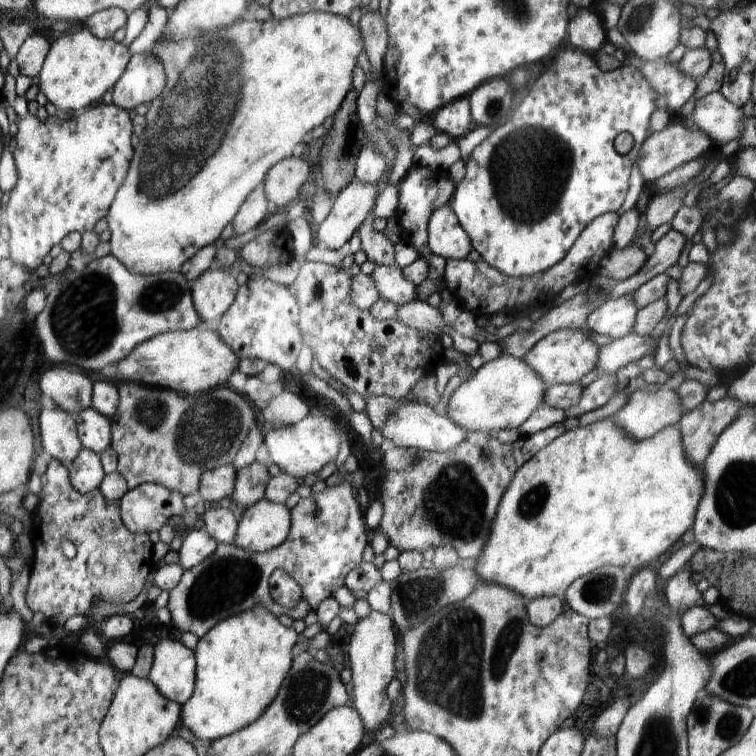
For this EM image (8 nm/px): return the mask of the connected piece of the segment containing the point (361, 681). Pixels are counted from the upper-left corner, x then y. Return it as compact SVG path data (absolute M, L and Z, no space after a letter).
M372 610L371 614L359 620L351 636L349 645L349 666L354 684L354 706L364 721L366 730L376 730L390 714L390 699L387 688L392 678L396 676L394 660L396 660L395 621L390 613Z

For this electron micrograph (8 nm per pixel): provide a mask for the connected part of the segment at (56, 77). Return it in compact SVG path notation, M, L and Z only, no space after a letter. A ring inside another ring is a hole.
M88 28L62 34L62 38L52 42L44 67L38 73L39 90L62 115L77 113L78 108L100 102L104 92L112 90L112 86L126 72L128 60L131 60L130 50L124 42L116 42L113 38L99 39Z

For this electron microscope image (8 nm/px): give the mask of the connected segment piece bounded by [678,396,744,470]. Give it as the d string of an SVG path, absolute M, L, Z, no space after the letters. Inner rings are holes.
M726 396L713 403L705 400L697 409L684 414L678 429L682 434L684 452L694 466L702 470L715 441L738 417L741 407L744 407L742 403Z

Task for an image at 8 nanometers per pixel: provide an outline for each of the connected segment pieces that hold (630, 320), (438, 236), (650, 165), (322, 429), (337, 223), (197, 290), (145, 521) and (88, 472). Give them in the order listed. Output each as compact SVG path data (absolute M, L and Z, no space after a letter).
M632 295L608 299L587 318L587 329L598 334L606 334L612 339L619 339L632 332L637 308Z
M450 204L435 210L427 231L430 235L427 242L428 248L445 260L466 259L468 252L472 250L471 237L463 229L458 215Z
M672 122L664 130L653 131L650 137L644 141L643 150L639 158L638 170L646 182L658 181L660 177L666 176L672 170L687 162L694 161L698 156L702 156L706 150L713 150L716 145L713 144L710 136L701 130L688 130L680 122Z
M306 415L298 424L283 429L272 429L264 436L264 448L268 450L268 461L273 462L283 473L291 474L301 483L306 474L316 477L316 472L336 458L341 438L334 420L328 415Z
M353 180L338 192L327 218L321 224L314 225L316 244L343 251L373 210L378 194L378 182L370 184L358 180Z
M222 267L208 269L192 283L191 294L196 310L206 324L211 320L214 324L218 322L237 298L236 280L230 276L228 269Z
M154 483L129 489L119 501L123 522L136 534L159 532L168 518L185 513L179 492Z
M84 447L68 470L70 470L72 486L82 494L99 488L102 479L106 476L100 457L93 450Z

